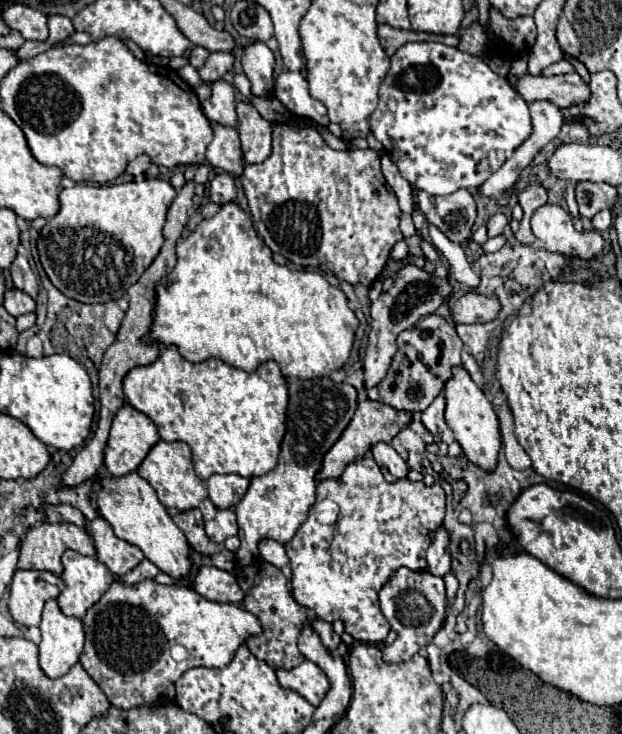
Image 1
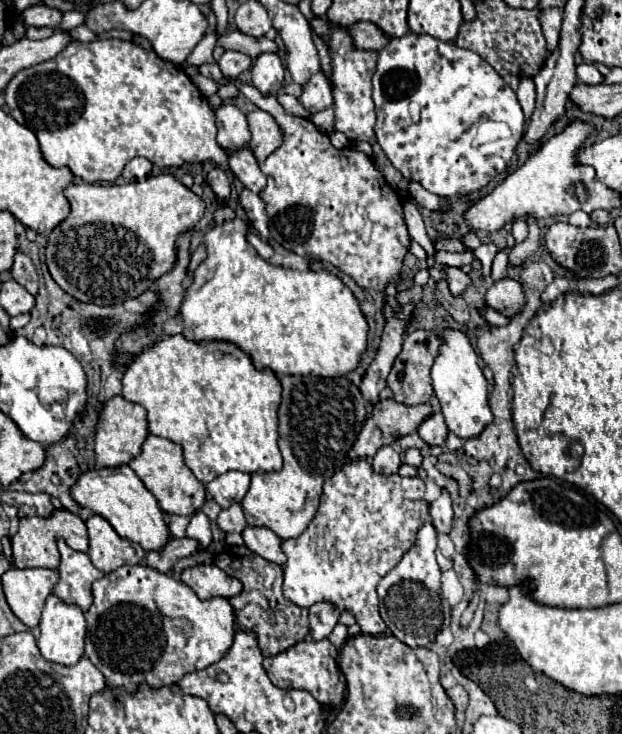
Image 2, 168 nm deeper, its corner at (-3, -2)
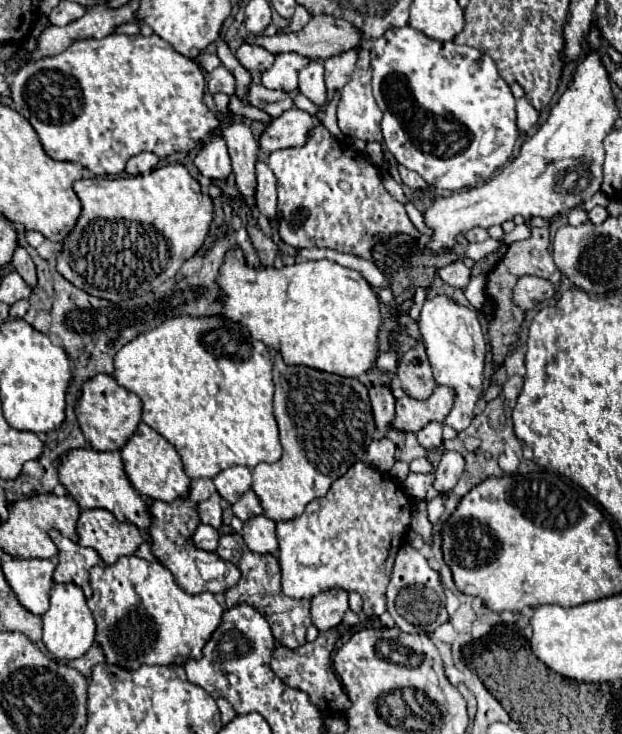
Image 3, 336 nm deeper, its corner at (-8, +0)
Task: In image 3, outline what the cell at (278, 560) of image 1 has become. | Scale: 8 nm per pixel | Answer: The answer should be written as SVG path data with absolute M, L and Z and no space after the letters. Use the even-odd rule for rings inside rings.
M253 516L243 524L243 540L257 554L275 554L277 552L277 536L275 522L267 516Z

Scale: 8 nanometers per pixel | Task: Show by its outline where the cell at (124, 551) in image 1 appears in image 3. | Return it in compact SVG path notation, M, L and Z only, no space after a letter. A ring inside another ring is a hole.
M83 510L77 520L77 544L99 552L105 564L115 564L121 556L131 556L143 536L135 524L119 522L109 510Z

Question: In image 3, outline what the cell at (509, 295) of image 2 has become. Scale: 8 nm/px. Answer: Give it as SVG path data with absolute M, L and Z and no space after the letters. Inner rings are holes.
M521 276L515 292L513 292L513 302L523 308L523 310L533 310L537 302L551 300L555 296L555 286L539 276Z

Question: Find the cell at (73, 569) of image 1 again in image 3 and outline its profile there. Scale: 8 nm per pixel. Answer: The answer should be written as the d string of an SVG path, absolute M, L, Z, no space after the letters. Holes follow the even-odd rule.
M51 530L49 536L55 542L55 546L59 548L53 580L55 582L73 582L79 588L83 588L87 598L91 598L89 570L93 566L103 564L101 556L93 548L83 548L77 542L71 542L69 538L61 536L61 532L57 532L57 530Z

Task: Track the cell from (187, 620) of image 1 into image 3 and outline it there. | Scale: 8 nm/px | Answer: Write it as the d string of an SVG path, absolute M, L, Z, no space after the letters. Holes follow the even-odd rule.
M121 556L111 566L93 566L89 576L93 596L87 604L97 622L97 642L101 644L107 662L121 668L139 668L141 664L185 664L189 658L201 658L201 650L219 626L225 610L211 592L201 592L195 596L183 592L175 584L173 574L161 562Z

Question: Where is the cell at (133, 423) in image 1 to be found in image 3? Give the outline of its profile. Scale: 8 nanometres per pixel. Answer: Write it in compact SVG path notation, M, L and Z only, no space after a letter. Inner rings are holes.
M95 374L83 382L81 398L75 404L75 414L79 428L93 450L121 450L141 422L141 400L133 392L119 386L113 376Z

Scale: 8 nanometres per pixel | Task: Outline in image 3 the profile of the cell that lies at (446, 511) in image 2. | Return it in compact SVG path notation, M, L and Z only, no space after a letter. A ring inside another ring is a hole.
M451 450L451 452L443 452L441 460L439 460L439 466L435 470L435 490L441 492L441 494L449 494L451 488L457 484L459 476L463 474L465 470L465 458Z

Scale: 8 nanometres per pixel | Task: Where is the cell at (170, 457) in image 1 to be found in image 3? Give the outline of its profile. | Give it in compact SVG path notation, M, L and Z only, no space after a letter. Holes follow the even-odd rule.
M141 422L137 426L135 434L127 440L127 444L119 450L119 454L121 454L125 474L131 482L131 486L141 496L149 496L149 498L163 500L163 502L173 502L175 498L185 496L191 490L191 480L183 472L183 464L181 464L177 450L161 434L157 434L153 428L149 428L145 422Z

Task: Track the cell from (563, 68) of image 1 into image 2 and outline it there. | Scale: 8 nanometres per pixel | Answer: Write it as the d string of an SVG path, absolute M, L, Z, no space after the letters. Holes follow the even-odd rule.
M584 62L576 66L576 76L584 84L602 84L604 82L604 76L592 64L584 64Z

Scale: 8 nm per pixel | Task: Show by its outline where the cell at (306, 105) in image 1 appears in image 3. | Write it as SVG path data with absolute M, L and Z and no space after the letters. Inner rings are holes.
M347 50L325 60L325 82L329 90L341 90L353 76L357 50Z

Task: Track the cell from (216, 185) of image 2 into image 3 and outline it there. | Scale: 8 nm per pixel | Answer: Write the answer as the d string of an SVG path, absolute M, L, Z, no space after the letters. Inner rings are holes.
M219 130L213 132L207 142L203 142L193 162L203 176L211 180L227 180L227 176L231 174L231 160L229 160L229 152Z

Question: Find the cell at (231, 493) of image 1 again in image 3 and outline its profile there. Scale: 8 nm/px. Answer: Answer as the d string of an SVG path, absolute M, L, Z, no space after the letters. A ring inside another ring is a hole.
M231 466L213 478L217 492L229 504L235 504L251 488L251 470L247 466Z

